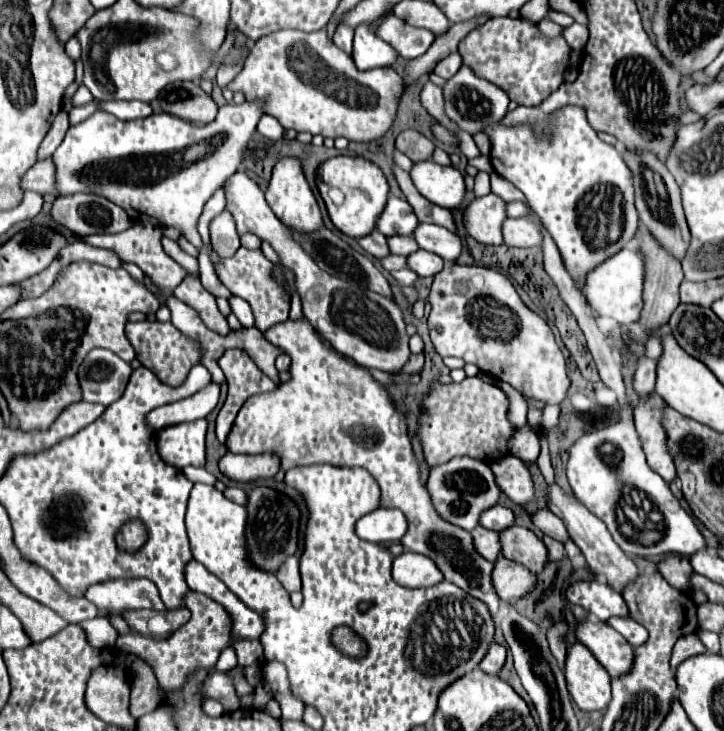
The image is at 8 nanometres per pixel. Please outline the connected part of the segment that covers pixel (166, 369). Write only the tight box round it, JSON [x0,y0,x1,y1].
[126,320,202,386]

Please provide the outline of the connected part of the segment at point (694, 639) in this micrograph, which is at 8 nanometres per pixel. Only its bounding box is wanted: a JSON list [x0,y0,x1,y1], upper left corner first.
[670,633,706,668]

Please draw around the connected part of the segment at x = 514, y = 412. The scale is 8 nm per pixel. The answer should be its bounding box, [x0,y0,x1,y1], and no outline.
[498,382,528,428]

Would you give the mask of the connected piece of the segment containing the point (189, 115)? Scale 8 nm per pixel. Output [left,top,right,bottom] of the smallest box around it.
[158,82,218,124]

